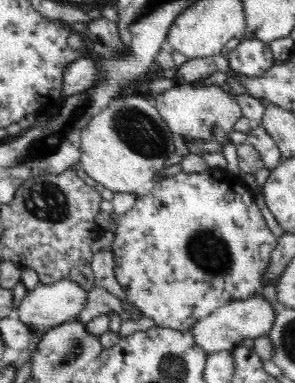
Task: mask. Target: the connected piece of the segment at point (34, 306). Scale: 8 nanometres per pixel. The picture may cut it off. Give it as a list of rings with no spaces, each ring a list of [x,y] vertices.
[[[68,279],[50,285],[39,283],[16,309],[16,316],[29,329],[46,332],[73,320],[83,310],[88,291]]]

